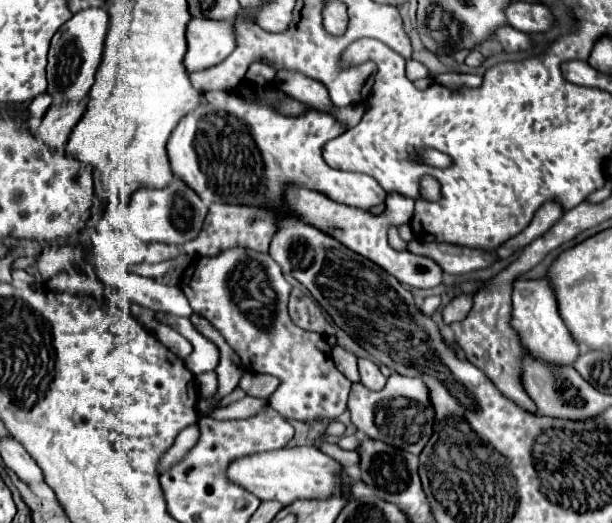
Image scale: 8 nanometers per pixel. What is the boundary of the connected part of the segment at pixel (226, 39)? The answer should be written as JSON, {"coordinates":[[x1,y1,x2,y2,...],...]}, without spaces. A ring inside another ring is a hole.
{"coordinates":[[193,17,187,23,187,71,201,71,221,63,235,51,235,21,215,21]]}

